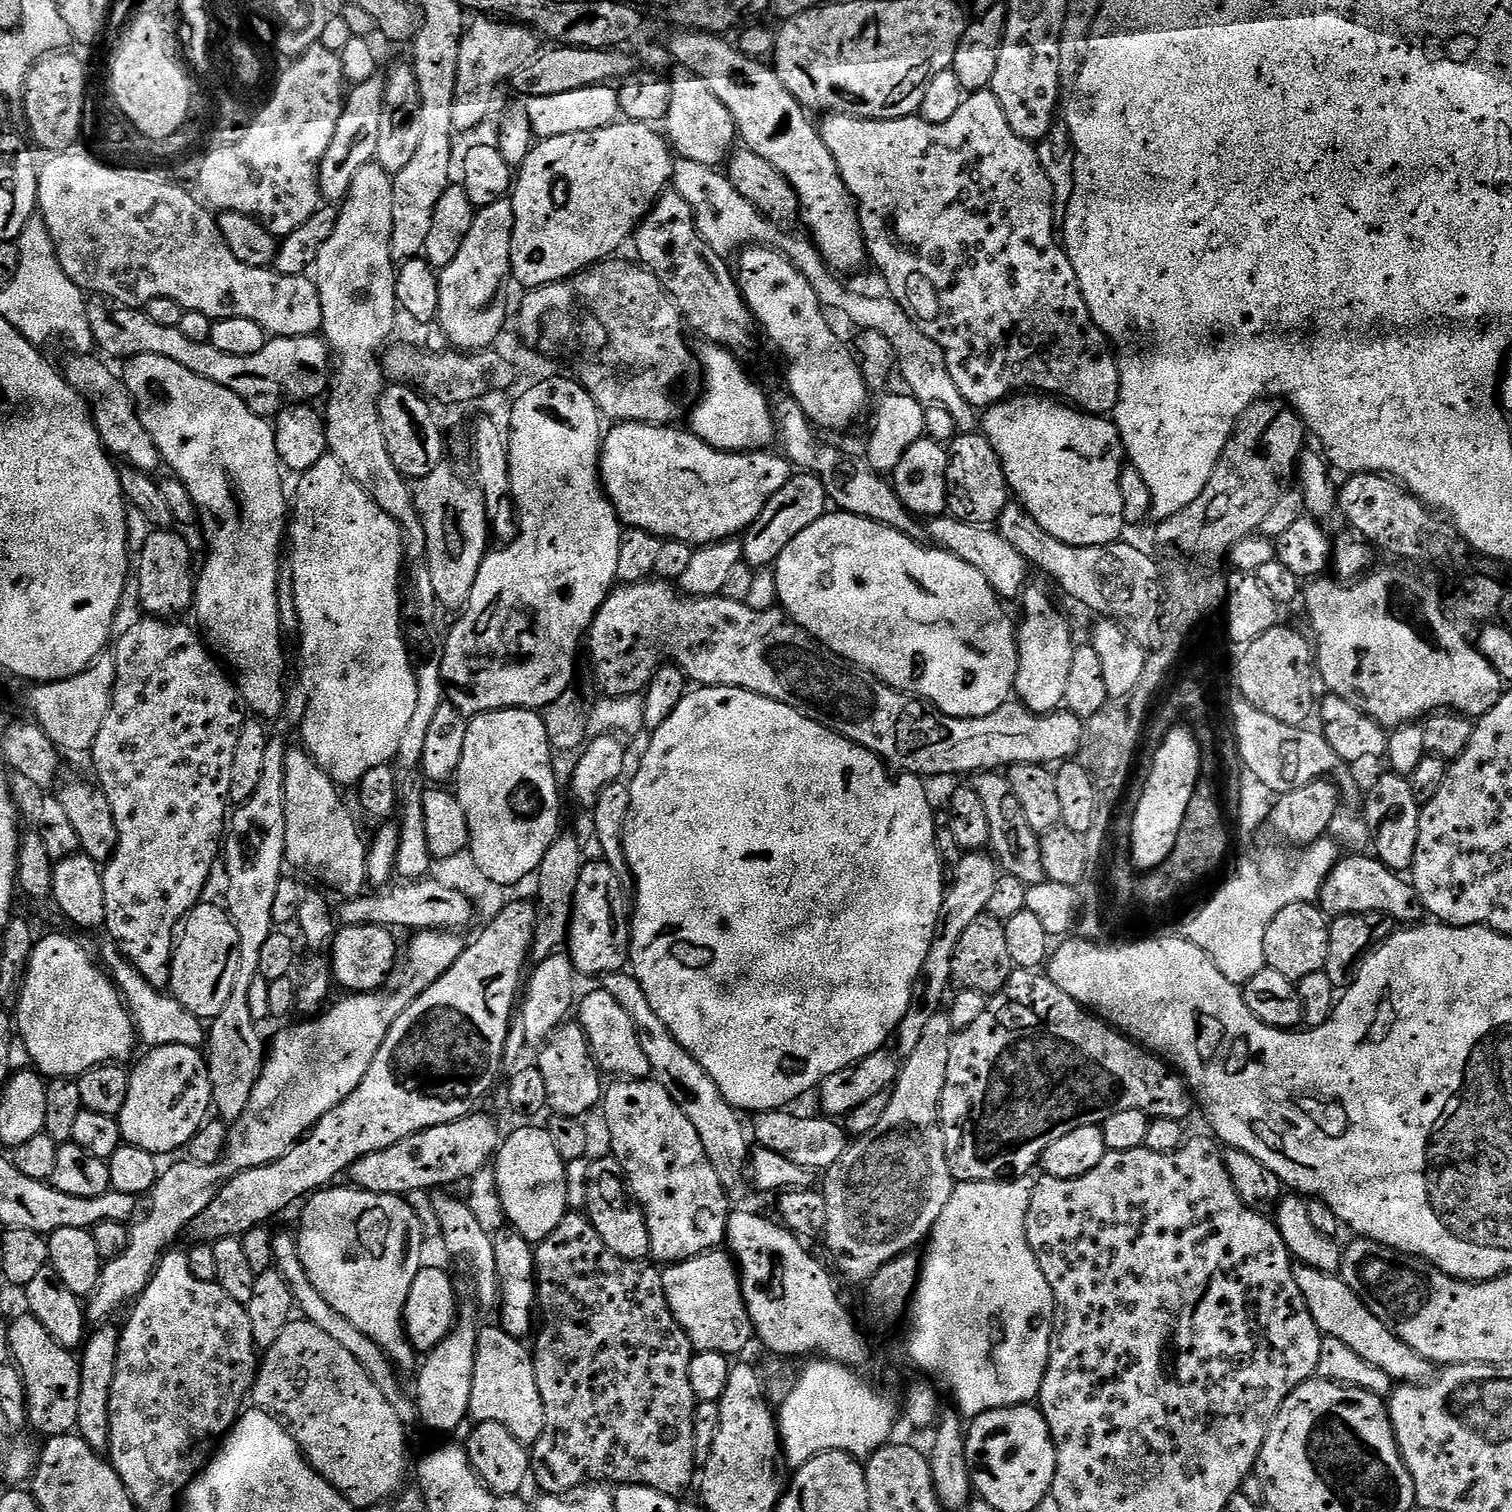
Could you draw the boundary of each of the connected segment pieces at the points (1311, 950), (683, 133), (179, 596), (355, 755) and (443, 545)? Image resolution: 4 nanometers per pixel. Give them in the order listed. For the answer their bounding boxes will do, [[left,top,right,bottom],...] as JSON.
[[1265,903,1330,982],[666,70,738,169],[138,530,197,618],[290,454,418,786],[411,462,490,613]]

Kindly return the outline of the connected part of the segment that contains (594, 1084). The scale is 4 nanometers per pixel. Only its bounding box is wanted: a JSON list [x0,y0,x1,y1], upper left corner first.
[538,1022,602,1117]

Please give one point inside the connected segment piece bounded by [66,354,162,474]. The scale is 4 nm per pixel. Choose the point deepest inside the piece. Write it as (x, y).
(119, 425)

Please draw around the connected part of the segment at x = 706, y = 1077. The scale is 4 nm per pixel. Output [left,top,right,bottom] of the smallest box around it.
[600,970,752,1199]

